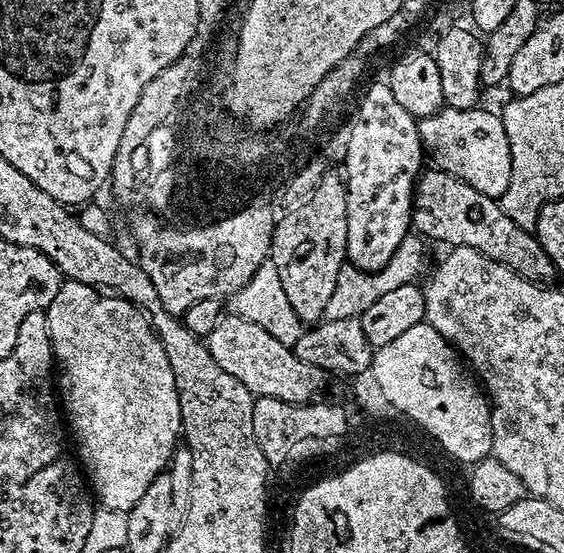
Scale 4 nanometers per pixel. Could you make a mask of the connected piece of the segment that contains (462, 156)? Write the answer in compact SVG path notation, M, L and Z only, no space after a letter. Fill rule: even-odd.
M444 106L432 116L418 120L420 138L427 159L432 160L439 171L450 174L466 186L474 186L478 194L486 194L499 200L510 186L510 138L506 138L506 126L499 115L487 112L484 106L470 110L454 110Z

